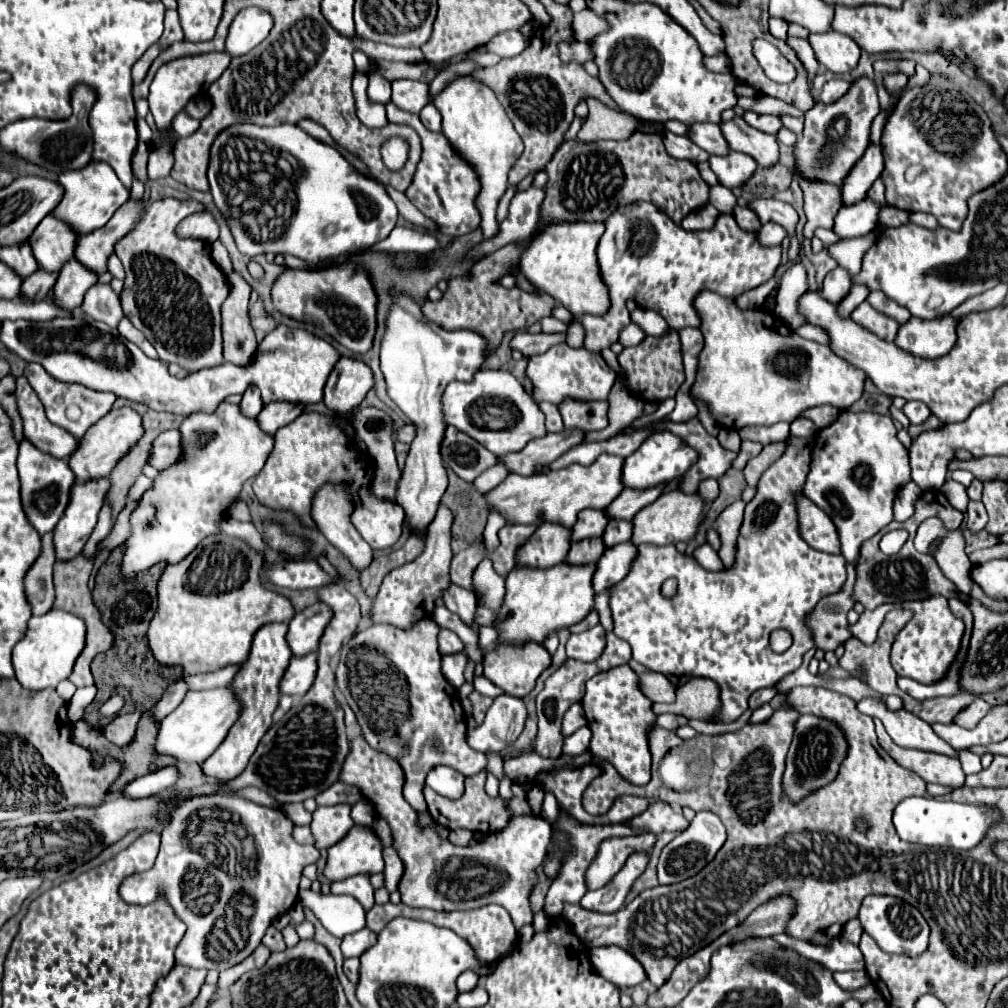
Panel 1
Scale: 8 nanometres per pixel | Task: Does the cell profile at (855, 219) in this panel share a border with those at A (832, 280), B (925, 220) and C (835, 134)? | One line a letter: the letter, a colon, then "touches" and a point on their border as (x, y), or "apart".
A: apart
B: apart
C: apart

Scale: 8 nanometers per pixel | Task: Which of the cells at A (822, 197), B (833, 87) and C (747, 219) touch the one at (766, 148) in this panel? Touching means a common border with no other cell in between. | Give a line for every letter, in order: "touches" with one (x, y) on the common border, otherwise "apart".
A: apart
B: apart
C: apart

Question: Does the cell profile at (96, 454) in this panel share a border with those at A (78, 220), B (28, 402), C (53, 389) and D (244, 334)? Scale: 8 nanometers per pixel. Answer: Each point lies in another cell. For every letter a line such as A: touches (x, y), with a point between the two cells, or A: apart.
A: apart
B: touches (75, 450)
C: touches (95, 423)
D: apart

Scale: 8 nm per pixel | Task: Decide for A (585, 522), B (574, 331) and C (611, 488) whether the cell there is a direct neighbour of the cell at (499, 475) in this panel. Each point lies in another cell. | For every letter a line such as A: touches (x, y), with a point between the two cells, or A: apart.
A: apart
B: apart
C: touches (498, 485)

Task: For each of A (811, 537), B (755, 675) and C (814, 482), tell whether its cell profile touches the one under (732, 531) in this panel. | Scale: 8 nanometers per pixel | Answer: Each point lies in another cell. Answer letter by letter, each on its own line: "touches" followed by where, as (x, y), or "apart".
A: apart
B: touches (737, 538)
C: apart

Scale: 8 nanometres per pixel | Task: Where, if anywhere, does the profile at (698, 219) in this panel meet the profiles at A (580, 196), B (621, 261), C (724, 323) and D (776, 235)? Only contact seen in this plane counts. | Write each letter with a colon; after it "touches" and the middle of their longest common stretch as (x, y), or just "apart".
A: touches (692, 211)
B: touches (702, 229)
C: apart
D: apart

